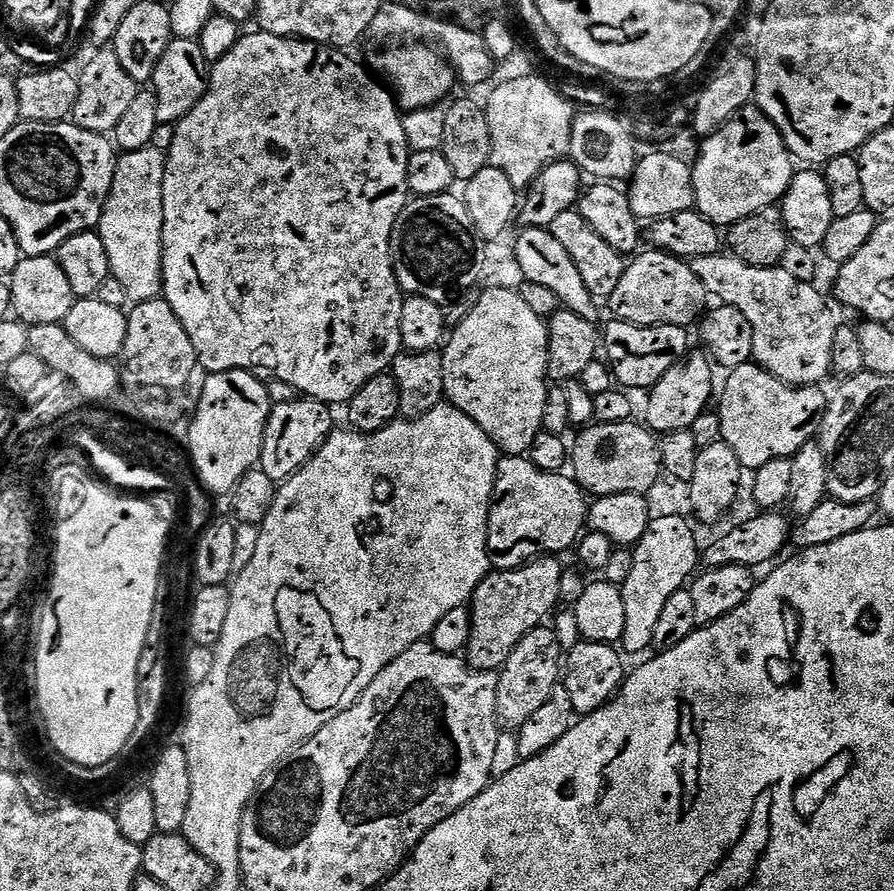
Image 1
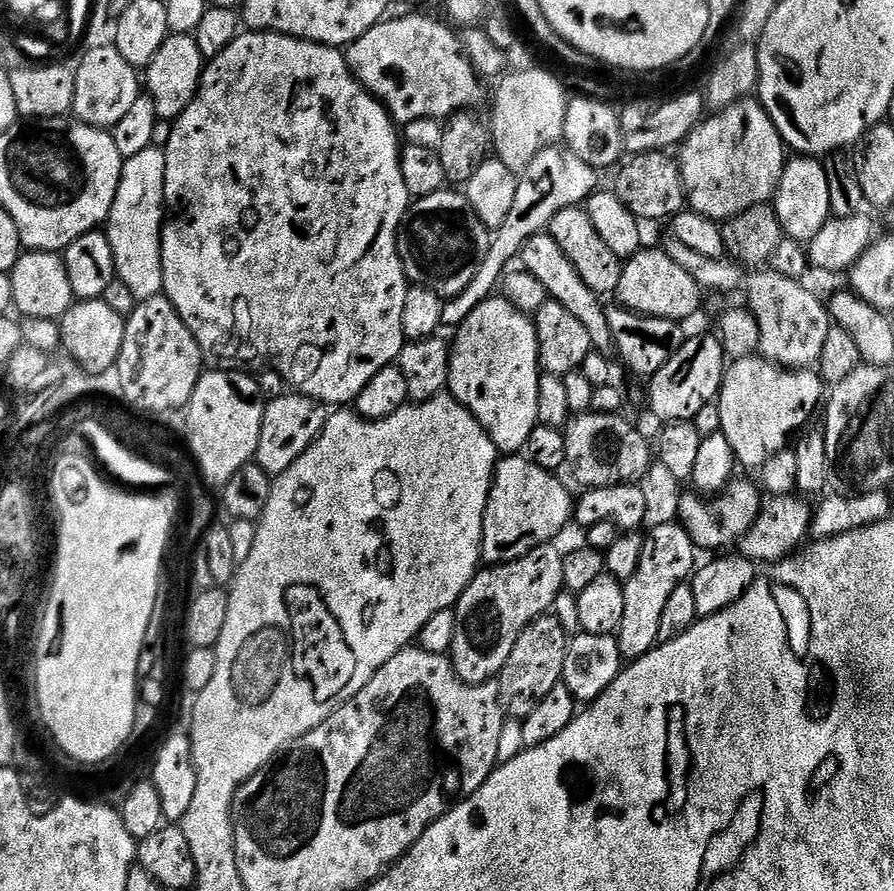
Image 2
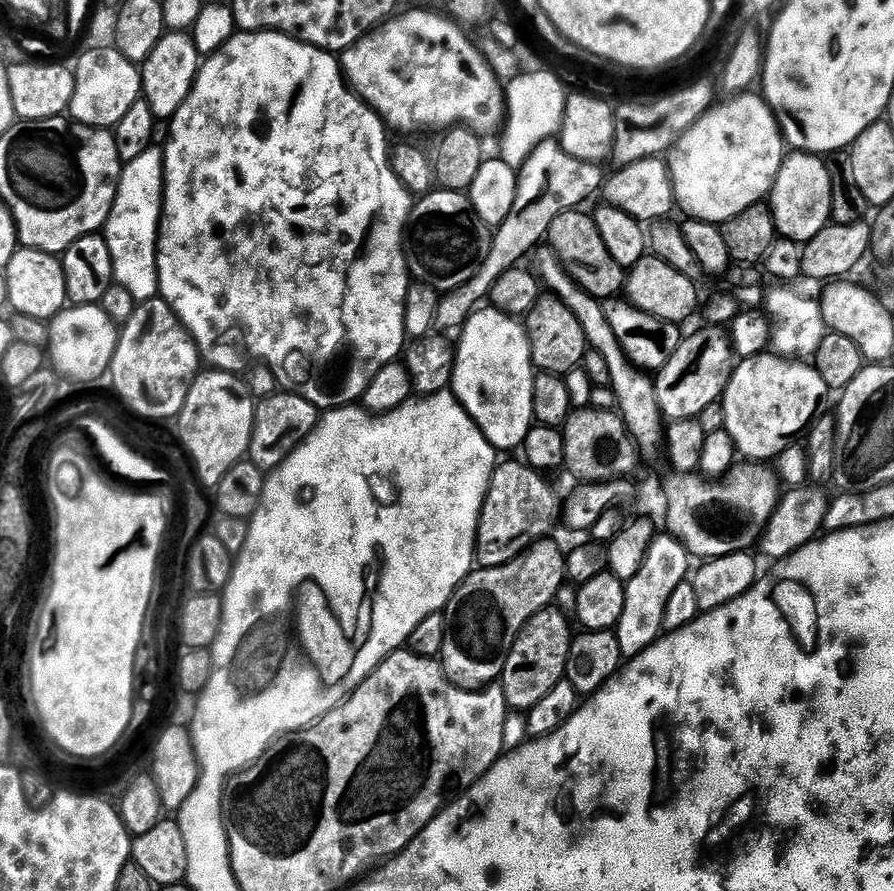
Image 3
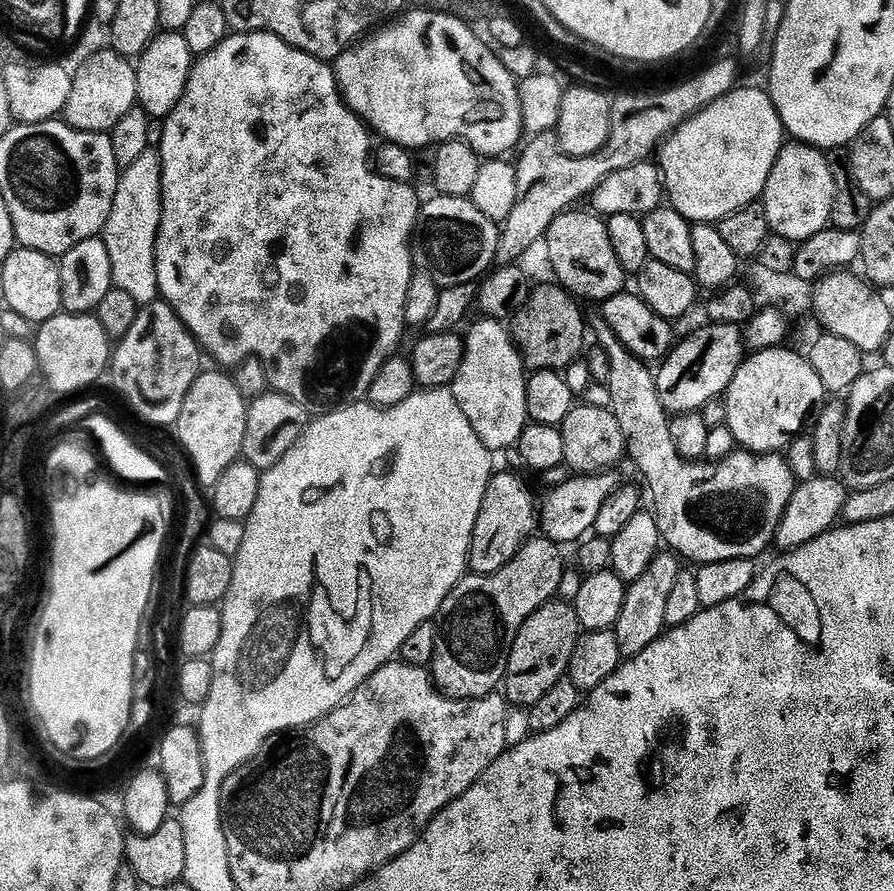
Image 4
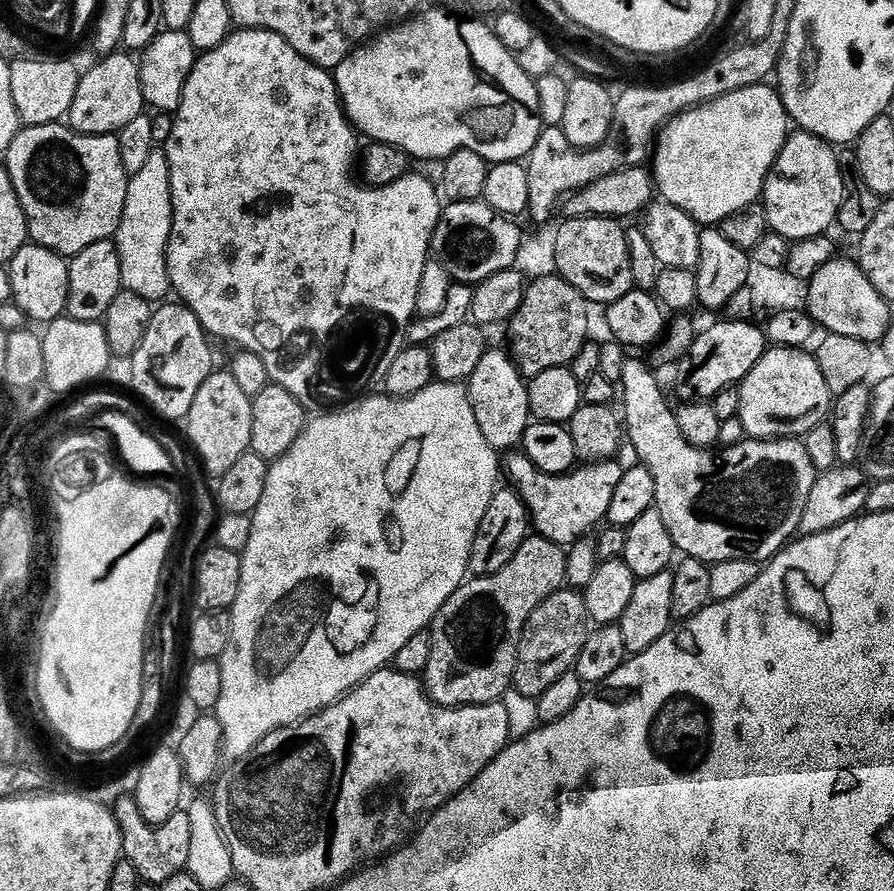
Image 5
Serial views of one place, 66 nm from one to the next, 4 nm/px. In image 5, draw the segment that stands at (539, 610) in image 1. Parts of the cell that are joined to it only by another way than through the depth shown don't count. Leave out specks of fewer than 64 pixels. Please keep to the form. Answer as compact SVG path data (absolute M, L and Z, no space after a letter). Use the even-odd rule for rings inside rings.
M532 534L501 572L461 584L430 625L432 650L422 683L435 704L443 708L495 704L510 692L526 622L543 600L565 587L567 558L561 545Z

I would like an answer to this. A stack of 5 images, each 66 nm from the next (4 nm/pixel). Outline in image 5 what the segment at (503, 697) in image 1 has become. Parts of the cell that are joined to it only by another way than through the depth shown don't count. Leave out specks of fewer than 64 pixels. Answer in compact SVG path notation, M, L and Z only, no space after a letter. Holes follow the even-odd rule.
M561 590L543 600L534 610L534 614L530 614L520 639L516 669L512 675L514 692L520 696L532 696L531 698L539 698L542 694L546 694L546 690L550 690L550 686L554 686L554 682L558 682L558 678L562 678L567 672L575 669L578 658L582 654L582 646L586 646L589 631L590 621L586 602L579 591Z

